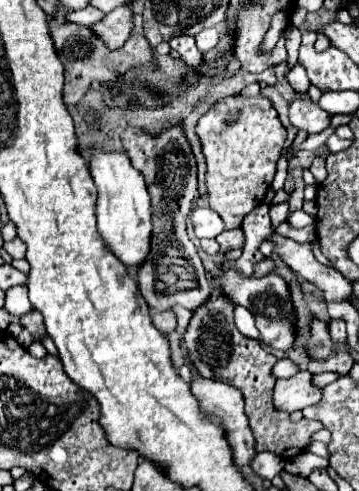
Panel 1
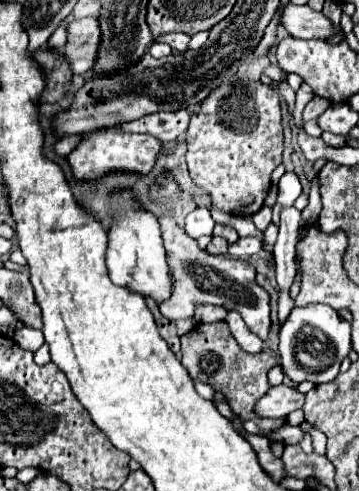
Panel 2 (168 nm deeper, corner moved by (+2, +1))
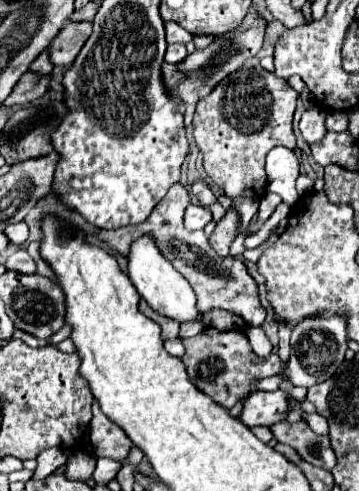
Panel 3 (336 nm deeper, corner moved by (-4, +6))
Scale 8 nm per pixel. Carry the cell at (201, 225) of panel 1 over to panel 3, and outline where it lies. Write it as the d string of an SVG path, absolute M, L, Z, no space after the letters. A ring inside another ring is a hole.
M189 204L185 212L185 228L187 230L203 230L211 222L211 212L207 208Z

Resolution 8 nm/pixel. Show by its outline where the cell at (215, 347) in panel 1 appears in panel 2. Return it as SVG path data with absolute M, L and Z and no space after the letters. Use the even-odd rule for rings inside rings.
M225 321L195 325L195 329L191 333L181 337L181 355L183 355L181 363L187 369L187 373L191 375L191 379L207 383L215 391L223 393L223 397L227 399L227 403L231 405L231 409L237 415L241 415L243 419L253 419L265 431L271 431L283 423L279 419L273 419L273 421L257 419L257 415L253 411L257 399L269 391L267 373L271 367L277 365L277 359L265 351L257 353L257 355L243 351L239 347L239 343L235 341L235 337L231 335Z

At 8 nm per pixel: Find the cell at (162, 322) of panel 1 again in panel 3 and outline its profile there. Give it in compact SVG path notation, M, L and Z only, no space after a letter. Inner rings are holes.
M175 184L167 192L167 196L155 206L155 210L149 214L149 218L145 222L127 226L127 228L117 228L117 230L103 230L99 234L99 238L107 240L123 256L127 256L131 240L139 238L145 232L151 232L155 236L163 256L167 256L167 260L175 266L175 270L179 270L189 280L195 296L199 298L199 306L197 306L199 312L221 308L221 310L229 310L229 312L241 316L249 326L263 326L267 310L261 304L257 282L251 278L251 274L247 272L245 264L239 258L233 258L233 256L223 258L223 256L215 254L215 250L211 250L211 244L207 242L203 232L191 232L183 226L183 214L185 214L187 206L189 206L189 194L187 194L185 186Z

